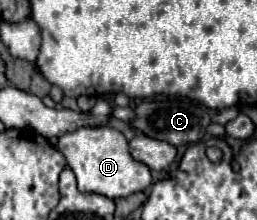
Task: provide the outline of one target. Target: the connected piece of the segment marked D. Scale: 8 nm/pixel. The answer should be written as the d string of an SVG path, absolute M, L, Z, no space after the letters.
M78 127L76 131L68 131L58 137L56 149L64 155L68 167L74 171L78 179L78 191L82 193L100 193L108 199L118 199L136 191L144 191L152 183L150 169L130 157L126 137L112 127Z

